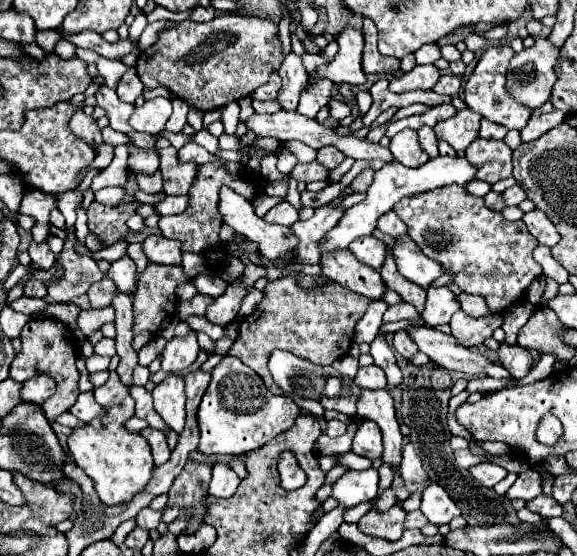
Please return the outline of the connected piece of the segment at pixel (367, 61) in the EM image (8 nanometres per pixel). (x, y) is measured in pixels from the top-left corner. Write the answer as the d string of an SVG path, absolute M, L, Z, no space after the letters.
M364 18L364 26L362 26L364 38L366 38L366 46L364 46L364 54L362 54L362 66L366 74L382 74L382 72L396 72L400 68L400 60L398 58L390 58L390 56L382 56L376 48L376 24L370 18Z

